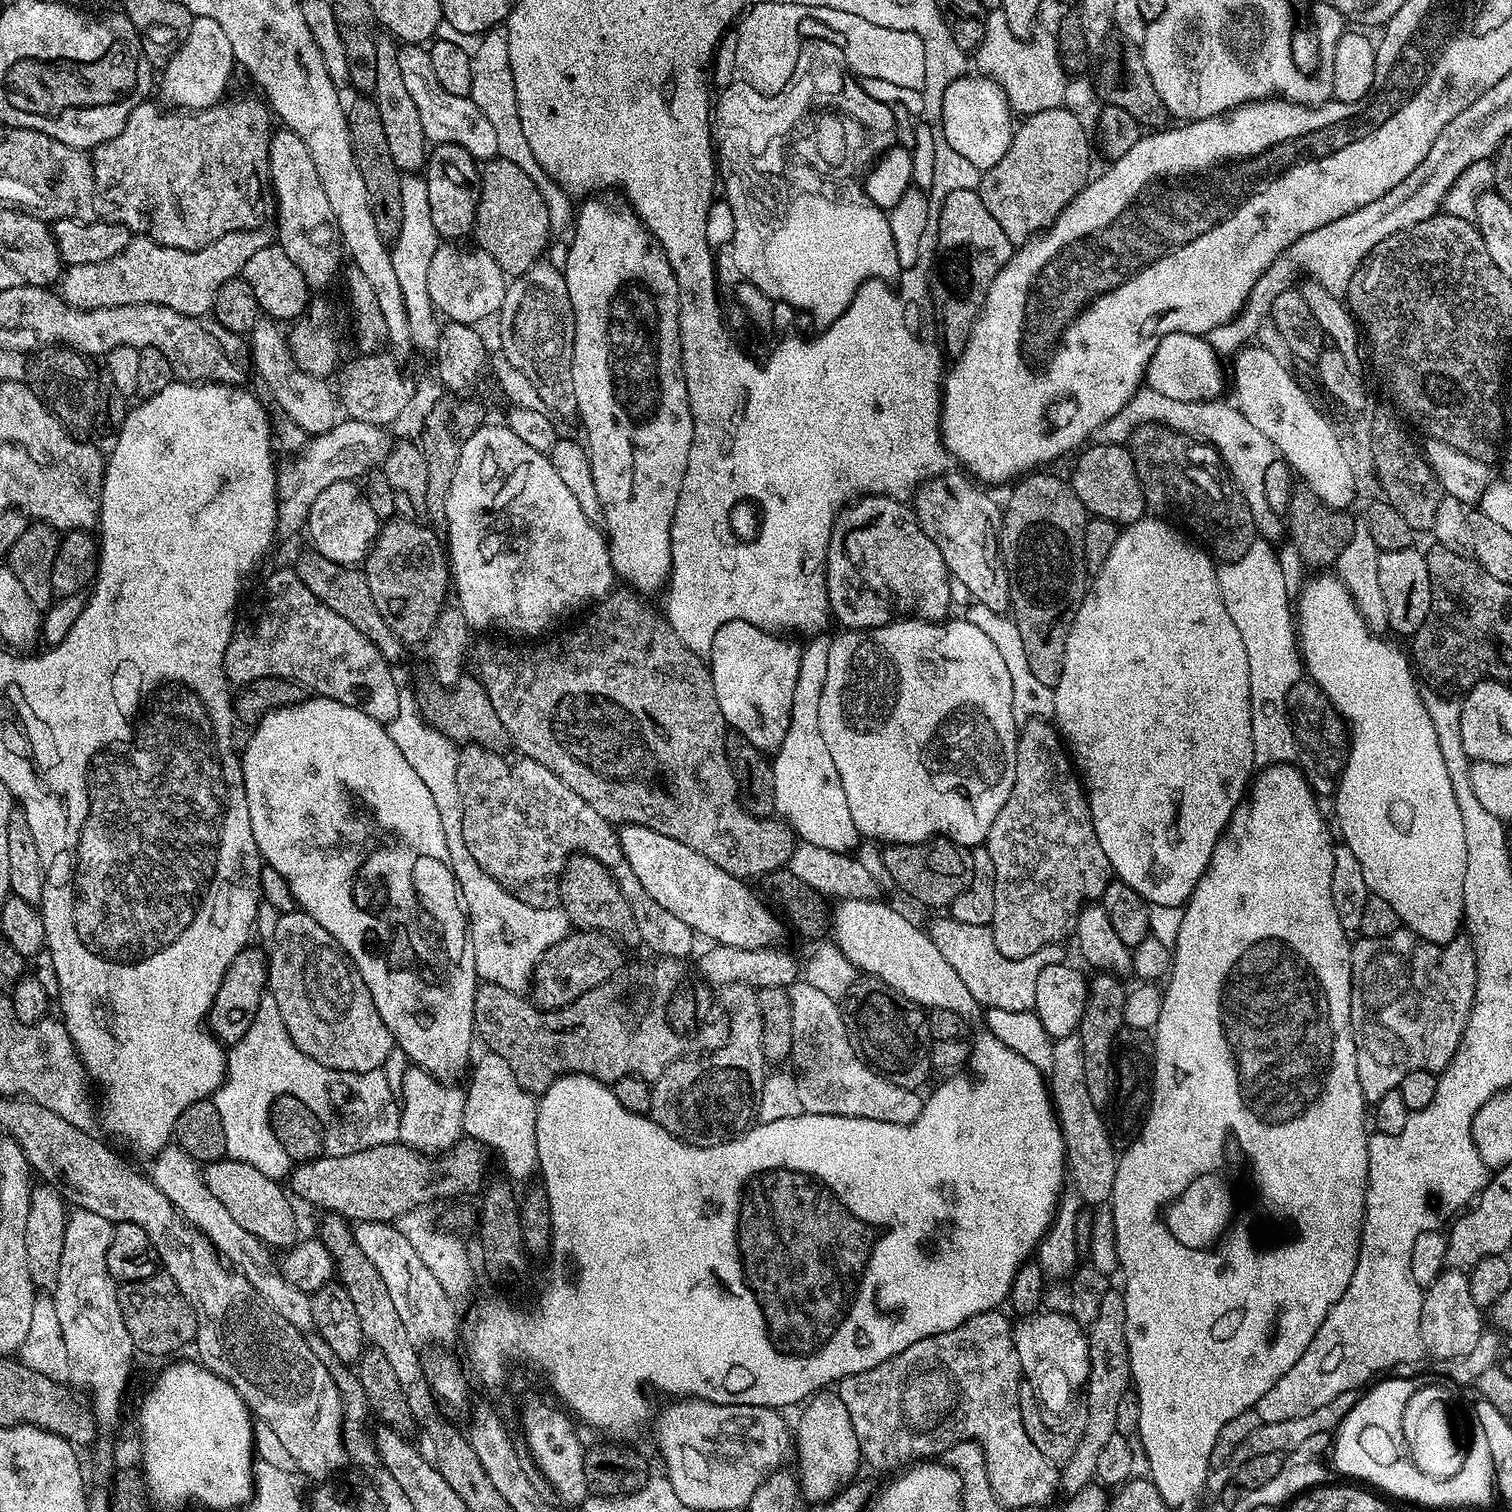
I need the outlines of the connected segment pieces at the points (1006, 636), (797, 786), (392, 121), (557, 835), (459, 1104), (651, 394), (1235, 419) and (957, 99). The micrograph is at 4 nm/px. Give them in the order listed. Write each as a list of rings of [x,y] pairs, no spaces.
[[[972,602],[963,609],[962,616],[970,622],[970,626],[978,626],[978,630],[982,630],[982,634],[986,634],[990,642],[994,642],[998,655],[1006,661],[1006,670],[1010,673],[1012,713],[1017,725],[1021,726],[1029,720],[1051,717],[1054,713],[1056,693],[1053,689],[1042,686],[1042,682],[1038,682],[1037,676],[1030,671],[1030,662],[1026,659],[1026,646],[1022,646],[1022,634],[1018,634],[1018,626],[1011,615],[995,612],[990,610],[990,606]]]
[[[820,634],[807,641],[800,653],[798,682],[794,685],[794,706],[790,710],[790,728],[780,747],[771,757],[776,812],[803,843],[822,846],[822,850],[851,853],[852,842],[860,842],[860,831],[850,818],[842,778],[828,757],[826,742],[818,730],[818,702],[826,678],[826,661],[830,658],[830,640]]]
[[[392,38],[376,40],[376,93],[374,99],[382,114],[382,130],[386,130],[386,142],[390,146],[390,158],[394,158],[394,166],[401,173],[416,174],[427,165],[430,142],[422,130],[422,118],[418,114],[418,106],[414,106],[414,98],[410,98],[410,90],[406,90],[406,78],[402,78],[400,65],[400,48]]]
[[[470,744],[465,745],[458,753],[458,794],[462,794],[462,838],[466,841],[466,846],[470,854],[474,854],[474,862],[490,874],[501,884],[506,891],[518,898],[518,902],[526,902],[526,906],[534,908],[551,908],[559,905],[560,902],[560,875],[564,872],[569,858],[577,854],[593,856],[618,882],[626,902],[630,902],[636,929],[640,935],[643,947],[648,947],[652,954],[660,954],[665,951],[664,932],[689,931],[686,922],[682,918],[674,918],[670,910],[662,910],[650,894],[642,888],[642,882],[634,878],[634,870],[630,870],[630,862],[626,854],[622,854],[619,831],[614,827],[612,821],[607,820],[605,824],[528,824],[528,764],[520,764],[516,758],[509,758],[492,752],[496,751],[485,745]]]
[[[408,1066],[408,1069],[404,1072],[404,1077],[401,1078],[400,1084],[398,1080],[398,1092],[399,1095],[402,1097],[400,1100],[400,1138],[399,1143],[407,1144],[409,1148],[412,1148],[414,1151],[421,1153],[421,1154],[439,1154],[442,1152],[447,1152],[448,1149],[452,1148],[461,1137],[464,1136],[464,1094],[465,1089],[463,1087],[460,1088],[452,1088],[456,1087],[453,1086],[451,1083],[438,1080],[432,1073],[427,1072],[426,1070],[422,1070],[421,1068],[415,1066]]]
[[[596,198],[585,199],[581,203],[585,204],[581,208],[579,205],[578,211],[575,213],[574,227],[570,232],[572,241],[568,244],[568,253],[564,256],[564,264],[562,263],[566,290],[570,290],[570,306],[574,306],[574,326],[576,327],[574,330],[574,358],[572,359],[574,398],[576,399],[578,420],[584,423],[584,428],[588,431],[586,447],[593,472],[594,488],[597,490],[598,502],[602,509],[602,528],[606,533],[612,568],[625,585],[631,586],[637,593],[649,594],[648,592],[656,592],[659,588],[661,591],[665,587],[668,577],[672,575],[672,512],[678,504],[678,494],[690,455],[691,439],[694,438],[692,407],[688,397],[682,350],[680,349],[680,291],[667,254],[631,207],[624,202],[615,204],[612,200],[592,199]]]
[[[1142,386],[1130,398],[1130,402],[1126,402],[1126,406],[1122,406],[1118,414],[1114,414],[1114,418],[1110,418],[1100,427],[1098,436],[1105,444],[1127,445],[1136,428],[1144,424],[1159,424],[1181,432],[1192,440],[1204,441],[1220,455],[1220,463],[1227,468],[1233,484],[1242,494],[1254,518],[1257,533],[1269,542],[1276,542],[1279,536],[1285,535],[1286,528],[1282,523],[1281,513],[1272,510],[1270,502],[1266,502],[1264,490],[1266,470],[1270,467],[1270,462],[1278,459],[1276,447],[1270,442],[1270,438],[1266,438],[1266,434],[1261,434],[1247,420],[1246,414],[1242,414],[1235,403],[1223,404],[1222,401],[1223,399],[1217,398],[1178,402],[1178,398],[1166,398],[1166,394],[1158,394],[1158,390]]]
[[[965,74],[957,80],[950,80],[938,99],[940,126],[946,134],[946,142],[950,142],[950,146],[970,162],[970,166],[981,170],[998,166],[998,162],[1002,162],[1002,154],[1010,150],[1014,131],[1014,113],[1009,108],[1004,89],[985,75]]]

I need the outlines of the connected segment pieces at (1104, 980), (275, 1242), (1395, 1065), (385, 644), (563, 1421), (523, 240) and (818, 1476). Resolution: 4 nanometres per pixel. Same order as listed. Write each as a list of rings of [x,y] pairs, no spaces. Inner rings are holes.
[[[1105,970],[1088,980],[1088,997],[1078,1029],[1082,1042],[1082,1070],[1086,1070],[1086,1090],[1090,1090],[1094,1106],[1101,1110],[1107,1109],[1112,1085],[1112,1042],[1121,1028],[1125,1027],[1123,1008],[1126,988],[1123,988],[1120,982],[1122,980],[1119,975]]]
[[[227,1158],[207,1163],[202,1171],[204,1184],[209,1187],[210,1194],[233,1215],[238,1226],[271,1248],[286,1250],[297,1243],[299,1234],[296,1214],[291,1204],[293,1201],[287,1191],[282,1190],[283,1185],[279,1181],[267,1178],[254,1166]]]
[[[1403,926],[1386,938],[1366,936],[1357,941],[1352,944],[1350,1022],[1358,1062],[1358,1086],[1362,1086],[1365,1101],[1375,1102],[1386,1093],[1397,1091],[1406,1074],[1414,1070],[1439,1074],[1454,1058],[1476,993],[1476,955],[1467,935],[1457,935],[1446,945],[1435,944]]]
[[[315,550],[307,551],[302,553],[300,561],[294,564],[294,571],[310,590],[310,594],[314,594],[314,598],[318,598],[318,602],[330,606],[330,610],[334,610],[334,614],[342,614],[342,618],[346,618],[346,622],[350,622],[358,630],[362,630],[362,634],[366,634],[366,638],[370,638],[370,642],[374,642],[374,646],[378,646],[378,650],[386,659],[391,662],[402,659],[406,645],[403,640],[396,637],[394,630],[390,630],[390,626],[386,626],[386,618],[382,618],[382,614],[378,614],[378,606],[374,606],[374,594],[370,594],[370,586],[366,582],[363,571],[356,566],[330,562],[330,558],[326,558]]]
[[[528,1390],[520,1398],[520,1420],[531,1454],[559,1496],[573,1506],[578,1506],[589,1495],[585,1474],[586,1446],[582,1444],[570,1419],[559,1405],[548,1404],[536,1390]]]
[[[509,160],[487,161],[480,174],[480,201],[474,229],[478,248],[494,258],[506,277],[515,278],[541,263],[540,255],[548,248],[551,232],[548,207],[530,174]]]
[[[821,1390],[803,1405],[804,1413],[800,1421],[794,1424],[794,1460],[800,1463],[798,1471],[799,1487],[803,1499],[808,1502],[823,1502],[831,1500],[841,1488],[853,1483],[855,1474],[862,1468],[862,1457],[858,1446],[858,1436],[854,1434],[854,1424],[850,1422],[850,1414],[842,1403],[842,1398],[835,1391]]]

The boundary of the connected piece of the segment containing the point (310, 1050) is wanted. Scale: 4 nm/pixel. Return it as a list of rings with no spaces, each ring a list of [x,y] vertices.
[[[297,910],[280,914],[270,939],[272,952],[268,957],[267,991],[286,1022],[286,1030],[314,1062],[343,1072],[375,1072],[385,1067],[388,1055],[394,1052],[390,1030],[382,1022],[370,998],[356,963],[344,953],[344,948],[310,913]]]

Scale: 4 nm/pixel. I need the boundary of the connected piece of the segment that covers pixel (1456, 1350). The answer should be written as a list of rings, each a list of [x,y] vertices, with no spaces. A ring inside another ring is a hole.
[[[1445,1270],[1441,1272],[1434,1283],[1423,1289],[1420,1301],[1420,1337],[1425,1353],[1433,1356],[1437,1362],[1457,1360],[1474,1346],[1478,1346],[1480,1333],[1485,1331],[1486,1324],[1480,1321],[1481,1308],[1470,1295],[1470,1282],[1467,1275],[1460,1270]]]

